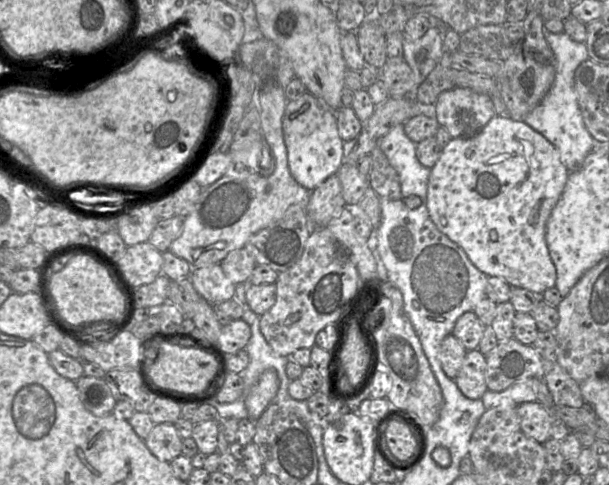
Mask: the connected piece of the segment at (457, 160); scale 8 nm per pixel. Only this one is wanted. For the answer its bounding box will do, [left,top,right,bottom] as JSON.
[426,115,569,294]

